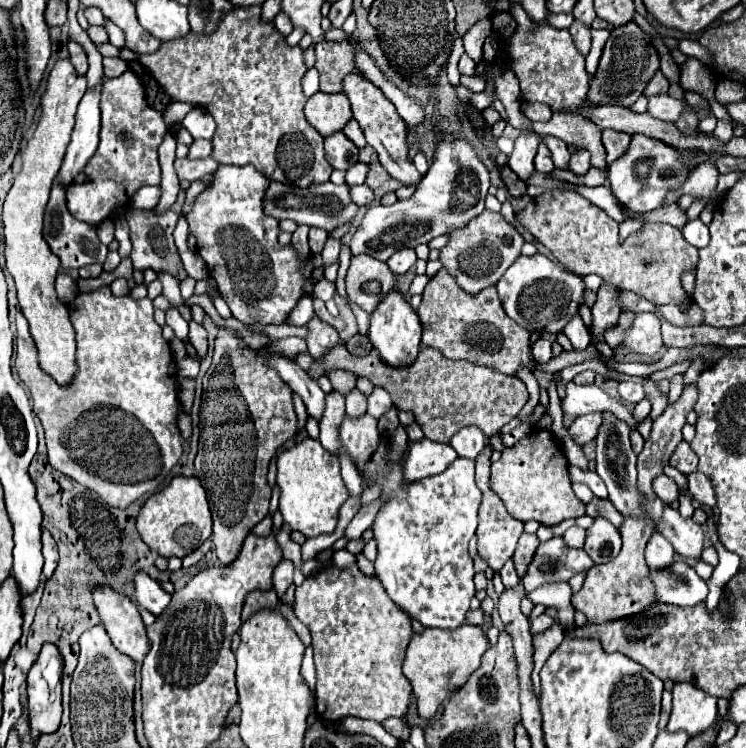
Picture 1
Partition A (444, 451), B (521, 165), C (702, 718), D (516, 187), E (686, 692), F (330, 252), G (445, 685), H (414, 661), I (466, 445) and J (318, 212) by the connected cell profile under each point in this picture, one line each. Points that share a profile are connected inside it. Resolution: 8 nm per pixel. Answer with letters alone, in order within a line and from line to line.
A
B
C E
D
F
G H
I
J

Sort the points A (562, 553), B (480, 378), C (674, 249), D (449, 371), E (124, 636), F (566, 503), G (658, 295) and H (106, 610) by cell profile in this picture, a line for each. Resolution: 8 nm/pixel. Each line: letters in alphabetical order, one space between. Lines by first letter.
A
B D
C G
E H
F

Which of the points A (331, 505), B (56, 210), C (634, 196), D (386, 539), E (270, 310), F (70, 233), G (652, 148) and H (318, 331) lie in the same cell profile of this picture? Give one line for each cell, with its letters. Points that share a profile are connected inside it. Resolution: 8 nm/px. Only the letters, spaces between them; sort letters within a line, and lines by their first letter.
A
B F
C G
D
E
H

